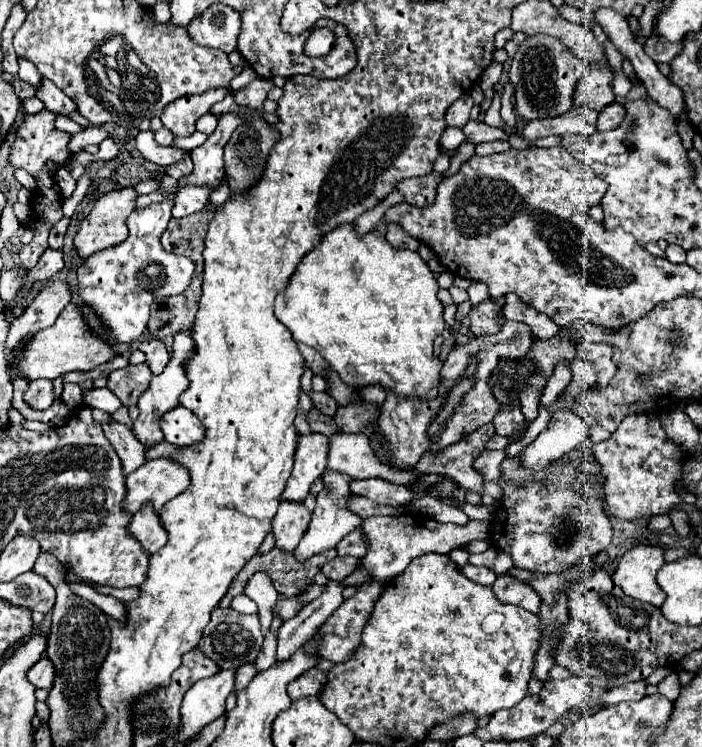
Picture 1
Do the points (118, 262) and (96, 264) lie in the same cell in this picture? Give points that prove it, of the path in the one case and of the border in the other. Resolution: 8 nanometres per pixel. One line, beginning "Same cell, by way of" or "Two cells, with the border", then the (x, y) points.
Same cell, by way of (101, 266)

